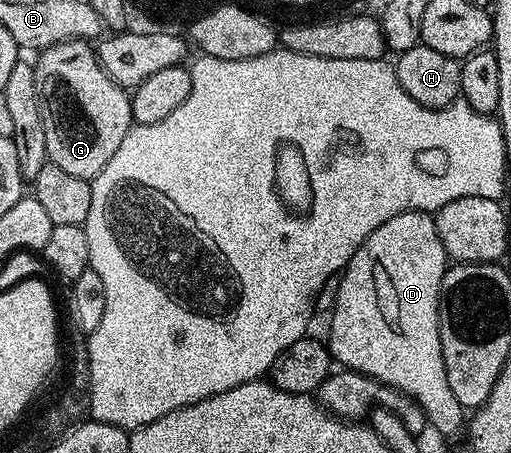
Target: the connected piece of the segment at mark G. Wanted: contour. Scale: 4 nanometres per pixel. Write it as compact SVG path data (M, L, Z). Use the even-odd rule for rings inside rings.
M73 39L47 47L37 56L34 72L36 89L42 102L47 160L60 165L60 169L73 173L76 177L92 181L100 173L100 169L104 169L104 165L112 161L112 153L120 149L120 141L124 141L134 123L134 114L130 108L131 92L112 81L108 73L104 73L98 63L97 50L84 39Z

